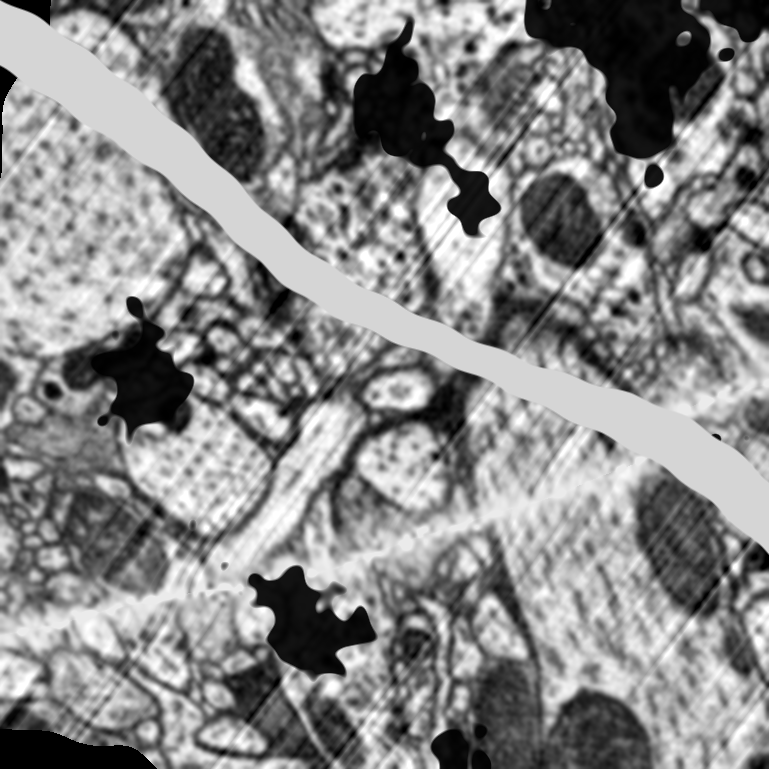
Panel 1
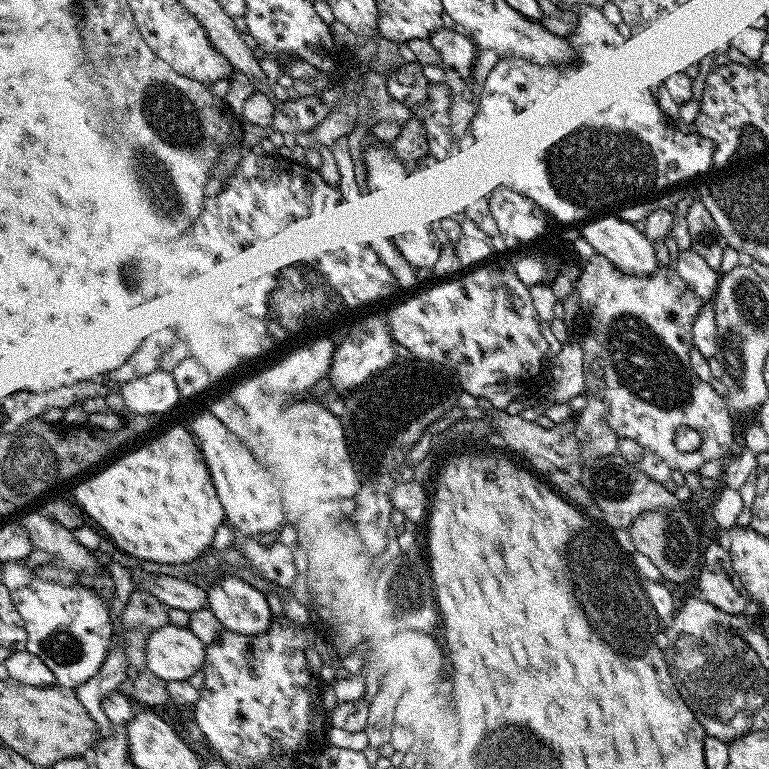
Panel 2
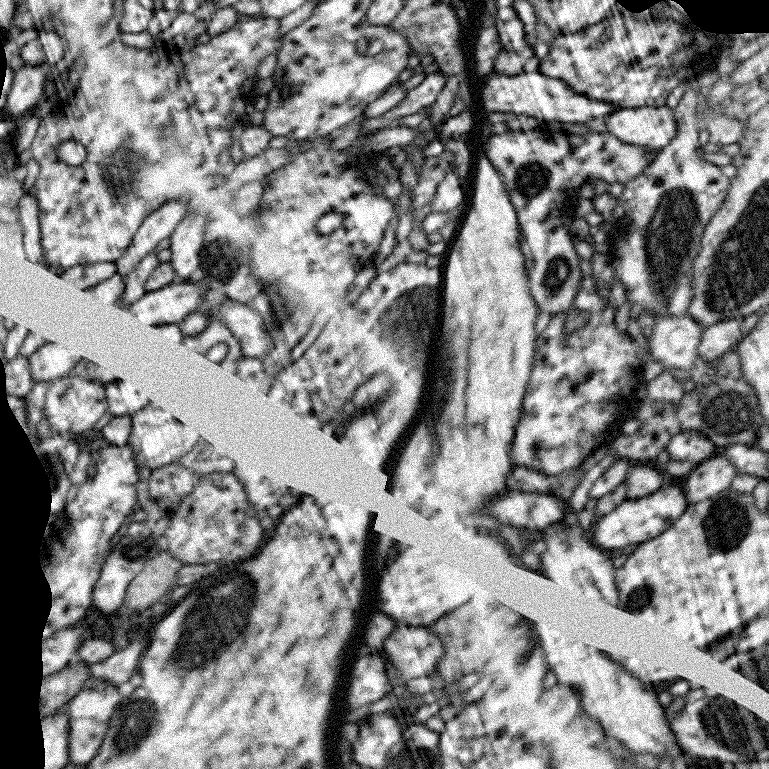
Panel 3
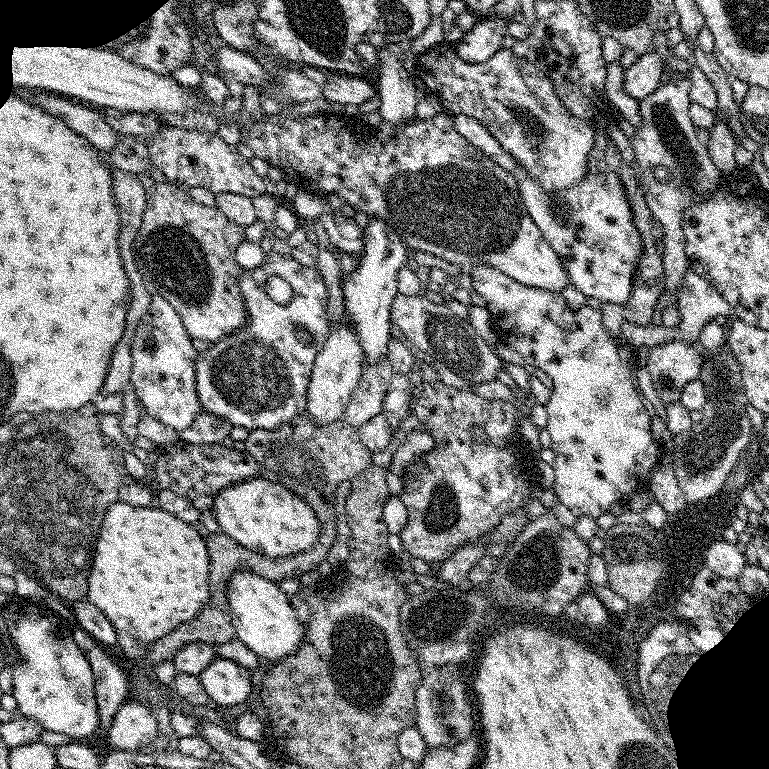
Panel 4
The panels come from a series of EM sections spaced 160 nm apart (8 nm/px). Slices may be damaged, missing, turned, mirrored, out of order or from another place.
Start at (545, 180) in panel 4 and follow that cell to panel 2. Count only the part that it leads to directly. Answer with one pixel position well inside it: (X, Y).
(491, 24)

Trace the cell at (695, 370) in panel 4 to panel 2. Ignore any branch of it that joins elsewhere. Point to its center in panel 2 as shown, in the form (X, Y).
(701, 279)

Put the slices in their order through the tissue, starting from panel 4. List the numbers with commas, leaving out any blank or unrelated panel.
4, 2, 1, 3

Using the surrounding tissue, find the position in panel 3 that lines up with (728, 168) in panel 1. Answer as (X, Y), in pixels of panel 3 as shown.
(239, 247)

